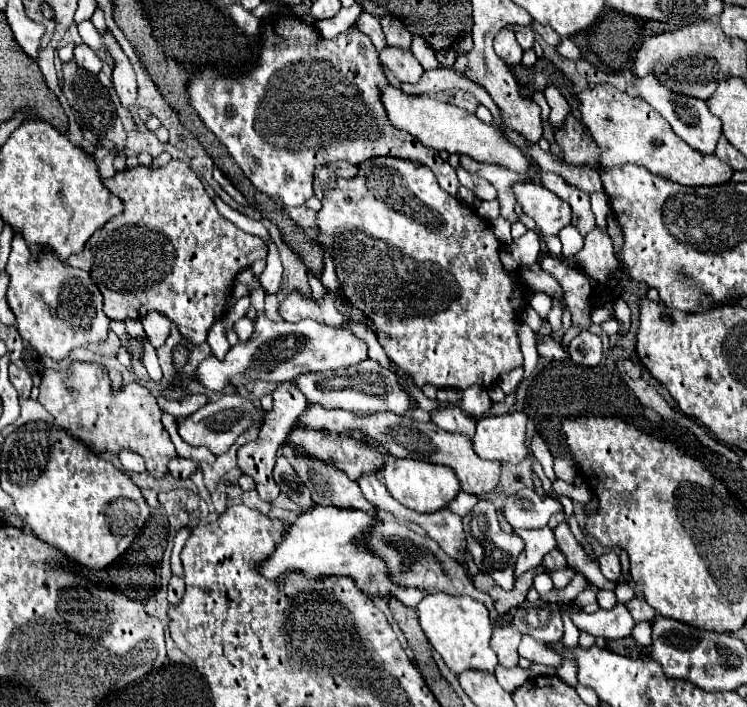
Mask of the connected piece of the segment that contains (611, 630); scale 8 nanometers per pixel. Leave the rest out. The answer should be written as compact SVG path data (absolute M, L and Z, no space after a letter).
M569 605L571 621L577 625L577 629L603 639L621 639L631 635L631 629L635 625L633 617L629 615L629 609L625 605L617 605L615 609L599 609L595 613L575 611L573 605Z

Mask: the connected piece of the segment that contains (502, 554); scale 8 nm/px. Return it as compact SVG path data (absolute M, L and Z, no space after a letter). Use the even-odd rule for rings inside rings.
M479 499L479 503L473 507L473 511L469 511L463 517L463 531L465 531L465 555L471 555L475 565L479 567L479 571L487 571L493 581L503 587L505 591L513 589L515 577L513 577L513 569L515 569L515 561L519 557L519 553L523 551L523 541L521 537L517 537L515 533L505 533L499 527L497 521L497 509L489 499Z

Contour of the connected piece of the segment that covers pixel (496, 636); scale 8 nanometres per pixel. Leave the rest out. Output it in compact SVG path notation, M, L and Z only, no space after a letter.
M499 627L499 629L493 631L491 647L497 653L499 663L503 667L515 667L517 665L519 641L521 641L521 635L517 635L517 631L513 627Z

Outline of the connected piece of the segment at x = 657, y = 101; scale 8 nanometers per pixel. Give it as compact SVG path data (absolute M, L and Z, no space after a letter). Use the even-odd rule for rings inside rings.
M653 75L645 77L645 79L635 79L633 77L633 85L639 91L639 97L643 97L651 107L655 107L655 111L659 111L669 125L673 127L673 131L695 151L703 153L703 155L711 155L715 153L715 145L721 137L721 121L711 115L709 107L705 101L701 99L693 99L693 97L685 97L685 95L677 95L673 91L667 91L661 83L657 83L657 79Z

